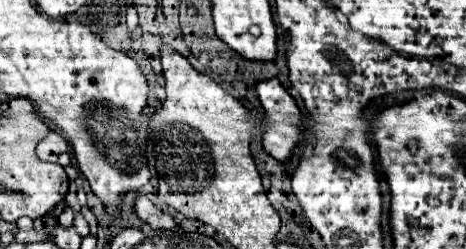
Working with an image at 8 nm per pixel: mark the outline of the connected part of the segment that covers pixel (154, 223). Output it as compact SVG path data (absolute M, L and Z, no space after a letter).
M138 196L136 198L136 202L134 202L134 212L136 212L136 216L142 220L142 222L146 222L146 224L150 224L150 228L154 228L154 230L172 230L172 228L176 228L176 220L170 216L170 214L164 214L154 202L150 202L146 196Z

